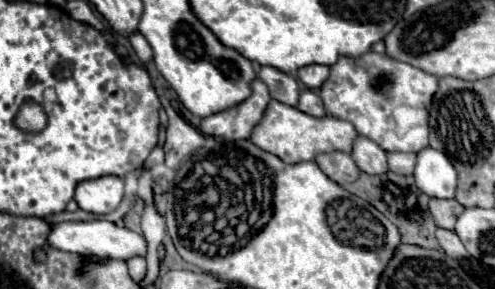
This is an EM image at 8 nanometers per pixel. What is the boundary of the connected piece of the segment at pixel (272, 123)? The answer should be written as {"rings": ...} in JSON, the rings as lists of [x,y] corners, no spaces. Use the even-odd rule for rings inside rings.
{"rings":[[[271,100],[263,120],[255,126],[255,130],[251,134],[251,142],[255,146],[259,146],[261,150],[279,156],[287,164],[297,164],[297,162],[315,160],[319,154],[329,154],[329,152],[347,152],[349,154],[353,148],[353,140],[357,136],[359,134],[357,134],[355,126],[347,120],[335,120],[333,116],[313,118],[313,116],[307,116],[305,112],[299,112],[297,108]]]}

